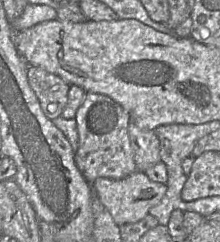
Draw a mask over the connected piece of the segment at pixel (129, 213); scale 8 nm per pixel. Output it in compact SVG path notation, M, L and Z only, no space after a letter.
M139 170L119 180L99 177L92 187L118 226L142 220L167 190L165 184L151 181Z

